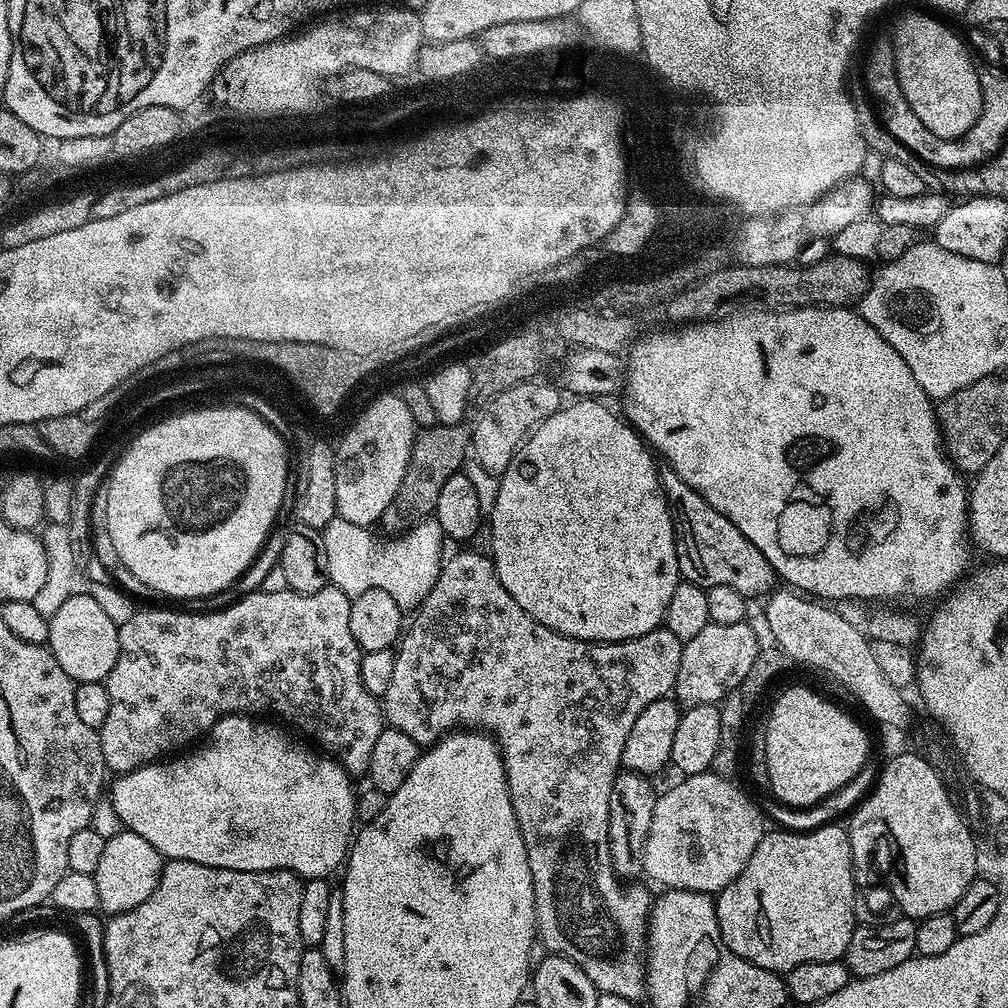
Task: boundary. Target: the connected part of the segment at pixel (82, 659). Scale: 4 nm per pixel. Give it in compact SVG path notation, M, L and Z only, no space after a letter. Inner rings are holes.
M73 594L59 607L48 622L47 647L54 654L58 666L77 684L107 681L114 662L118 662L120 630L102 611L102 606L87 594Z

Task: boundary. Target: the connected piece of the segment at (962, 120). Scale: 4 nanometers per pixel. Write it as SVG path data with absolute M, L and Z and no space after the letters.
M927 11L912 12L909 16L904 16L900 20L900 25L896 28L896 36L894 35L894 59L896 62L896 76L900 80L900 89L906 98L906 102L910 106L910 110L914 110L914 114L922 122L922 126L926 126L926 130L930 130L930 134L934 134L939 140L958 140L965 136L970 129L978 122L978 118L982 114L982 106L984 105L984 86L978 71L978 64L972 61L972 56L968 53L966 45L960 41L960 36L952 28L947 28L940 20L935 20Z

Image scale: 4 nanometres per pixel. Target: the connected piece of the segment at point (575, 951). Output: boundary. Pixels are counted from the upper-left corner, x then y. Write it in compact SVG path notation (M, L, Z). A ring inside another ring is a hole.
M456 552L452 557L441 563L440 573L430 590L430 594L415 609L413 618L407 625L406 631L398 641L395 649L396 661L394 674L390 678L390 687L382 697L382 711L384 719L391 727L402 730L414 738L414 742L421 746L431 746L437 740L457 730L479 730L491 734L498 747L500 756L504 760L506 782L510 790L510 798L514 806L514 814L518 818L518 826L522 830L522 842L526 842L526 854L530 862L530 878L534 882L534 906L536 907L536 927L538 940L548 947L547 951L554 956L570 958L590 978L590 982L600 994L618 994L618 998L643 1001L646 996L646 945L648 943L648 915L652 912L654 903L653 893L648 893L640 882L632 882L625 890L616 875L610 846L608 845L608 815L610 814L610 790L614 786L614 778L621 771L622 746L626 746L626 738L634 727L638 714L650 706L650 702L671 697L676 679L678 666L682 659L683 643L666 627L659 627L650 634L642 634L637 640L619 640L613 644L602 644L595 640L579 640L570 638L561 632L550 630L542 626L502 586L496 568L492 564L491 555L480 552Z

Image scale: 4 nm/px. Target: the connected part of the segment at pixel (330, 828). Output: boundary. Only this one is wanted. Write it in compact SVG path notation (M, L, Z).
M248 714L224 716L210 730L212 741L201 743L197 752L185 751L180 754L185 756L117 775L110 799L121 825L146 838L168 860L189 860L243 872L281 871L295 872L301 878L331 877L331 872L345 863L354 839L352 824L357 823L358 792L355 787L352 789L353 777L339 760L291 740L283 727L275 726L280 727Z

